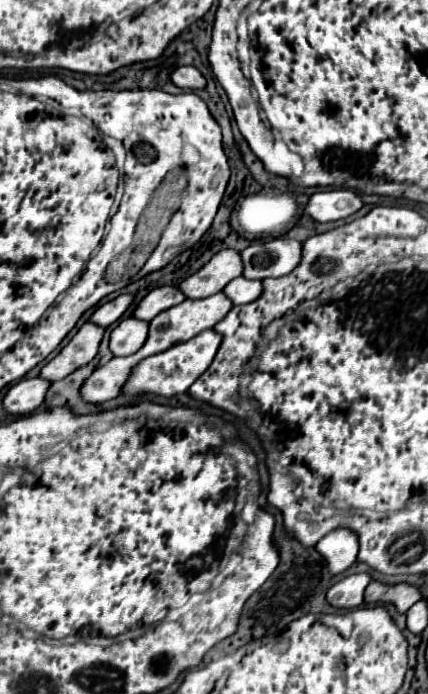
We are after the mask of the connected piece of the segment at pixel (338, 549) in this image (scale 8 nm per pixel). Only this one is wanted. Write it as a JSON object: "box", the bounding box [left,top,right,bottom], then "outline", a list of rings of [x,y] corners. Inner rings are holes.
{"box":[315,529,359,575],"outline":[[[337,529],[337,531],[331,531],[329,535],[325,535],[315,545],[315,549],[325,559],[329,573],[339,575],[339,573],[347,571],[355,563],[359,543],[357,543],[357,535],[353,531]]]}

